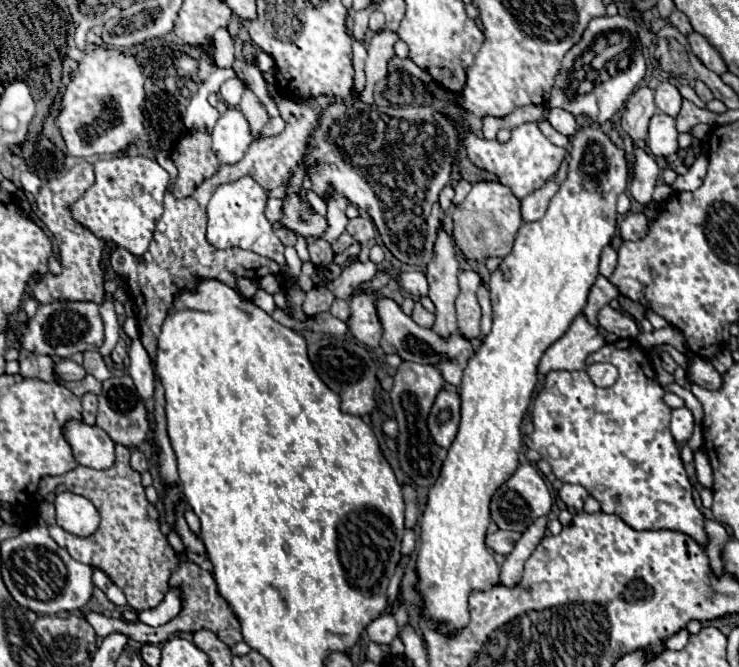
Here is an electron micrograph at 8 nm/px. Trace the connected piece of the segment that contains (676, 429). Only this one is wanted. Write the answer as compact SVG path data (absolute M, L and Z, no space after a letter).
M689 408L673 410L671 418L671 434L677 442L687 442L693 434L693 414Z

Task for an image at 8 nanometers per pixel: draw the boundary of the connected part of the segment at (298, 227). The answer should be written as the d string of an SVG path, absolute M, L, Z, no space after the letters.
M287 182L287 196L283 200L283 214L279 222L295 234L313 236L313 238L321 238L327 230L327 218L311 210L305 190L301 188L297 194L291 190L289 182Z

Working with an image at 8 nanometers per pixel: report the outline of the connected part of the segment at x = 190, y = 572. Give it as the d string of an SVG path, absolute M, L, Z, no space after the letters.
M181 560L177 564L175 572L169 578L169 588L179 588L181 602L183 602L181 604L181 612L171 622L167 622L165 626L157 626L157 628L151 628L151 626L147 626L143 622L127 624L125 626L125 634L129 638L133 638L133 640L137 640L141 644L145 644L145 642L149 642L149 644L163 644L175 632L197 632L197 630L205 628L205 630L211 630L213 634L217 634L217 638L221 642L225 642L229 648L233 648L239 640L243 640L243 636L241 636L241 624L235 618L235 614L231 612L231 608L227 606L227 602L219 596L211 572L199 568L191 560Z

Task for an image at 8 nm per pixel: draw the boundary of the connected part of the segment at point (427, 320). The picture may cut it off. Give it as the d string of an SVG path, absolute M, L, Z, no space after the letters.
M415 302L415 308L413 308L411 318L413 318L419 326L425 326L425 328L431 328L433 322L435 322L435 316L433 316L431 312L427 312L419 302Z

